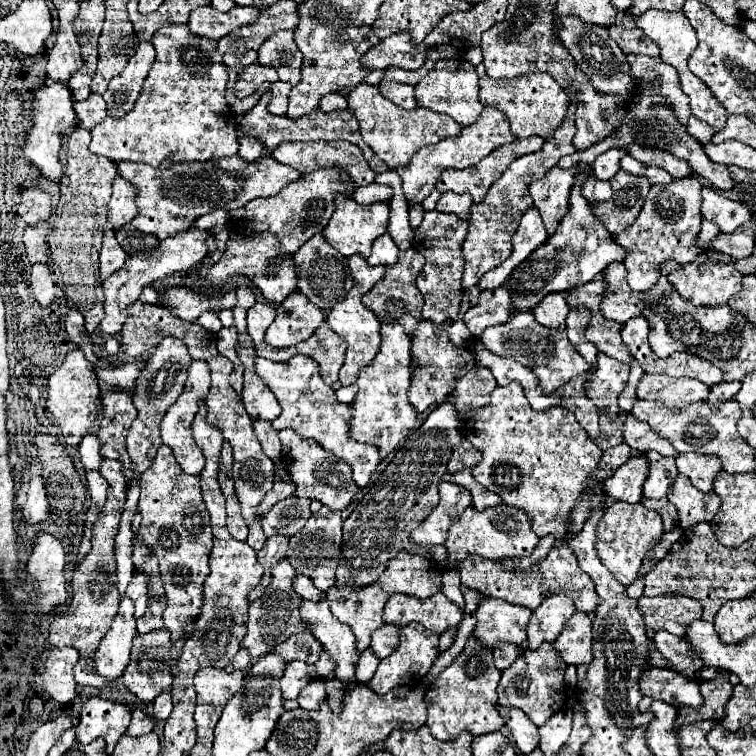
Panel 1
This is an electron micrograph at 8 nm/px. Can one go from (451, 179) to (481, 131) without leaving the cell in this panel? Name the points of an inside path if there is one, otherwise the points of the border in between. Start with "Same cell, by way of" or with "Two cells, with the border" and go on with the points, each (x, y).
Two cells, with the border (436, 189), (437, 181), (443, 171), (450, 168), (460, 170), (471, 168), (491, 153)

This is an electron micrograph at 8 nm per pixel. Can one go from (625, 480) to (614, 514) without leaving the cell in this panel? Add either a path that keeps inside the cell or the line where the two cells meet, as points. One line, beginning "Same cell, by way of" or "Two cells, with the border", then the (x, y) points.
Two cells, with the border (611, 501), (626, 501), (630, 504), (637, 504), (640, 502)

